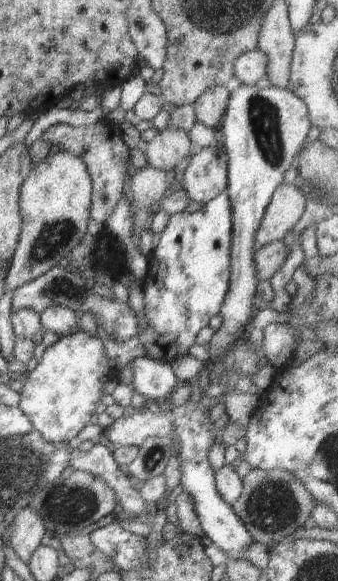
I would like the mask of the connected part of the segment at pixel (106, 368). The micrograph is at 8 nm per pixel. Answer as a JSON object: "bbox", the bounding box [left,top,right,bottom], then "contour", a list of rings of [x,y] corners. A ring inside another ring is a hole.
{"bbox":[18,329,113,443],"contour":[[[79,329],[46,347],[41,361],[23,382],[18,407],[46,441],[75,443],[78,433],[90,424],[96,404],[105,395],[104,385],[113,377],[102,340]]]}

